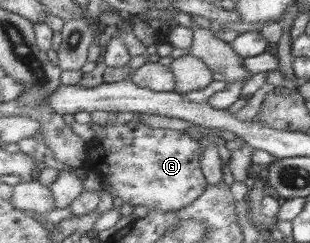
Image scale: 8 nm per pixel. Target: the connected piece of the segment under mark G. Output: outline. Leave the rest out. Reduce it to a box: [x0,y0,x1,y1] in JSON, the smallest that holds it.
[83,111,208,211]

